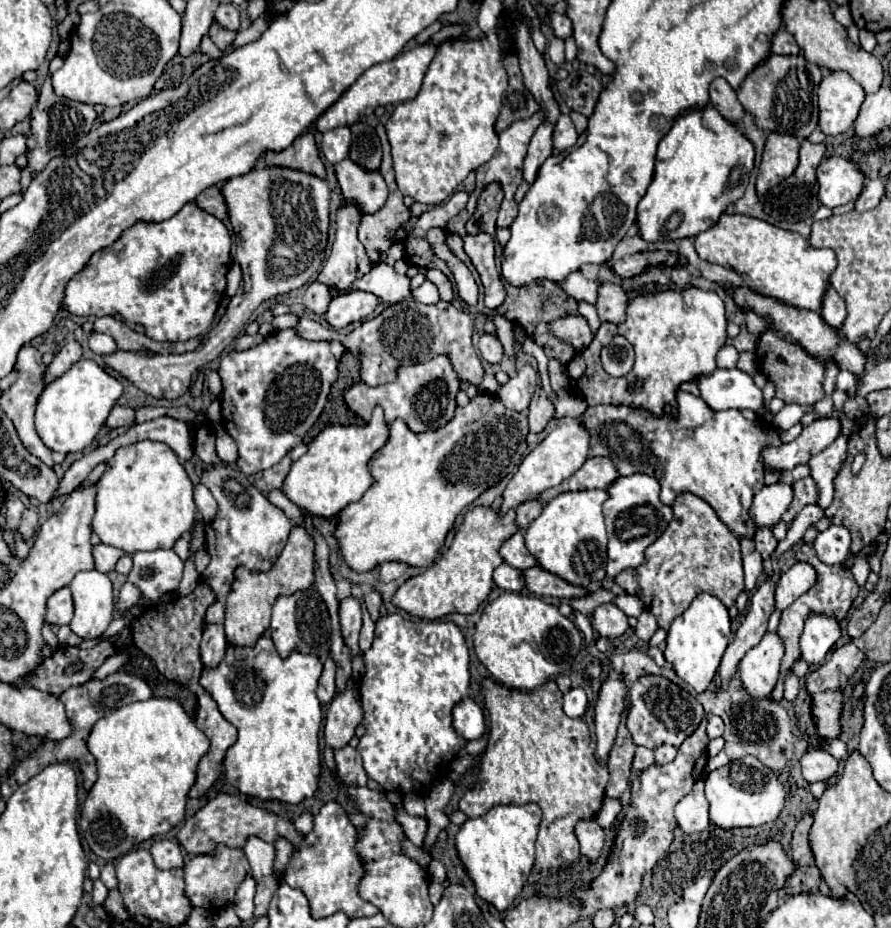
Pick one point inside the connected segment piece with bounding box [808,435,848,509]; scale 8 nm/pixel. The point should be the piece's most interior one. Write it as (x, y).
(823, 467)

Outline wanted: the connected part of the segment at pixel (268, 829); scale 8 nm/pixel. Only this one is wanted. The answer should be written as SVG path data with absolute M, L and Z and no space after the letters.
M220 793L218 797L208 801L200 811L196 811L194 817L184 821L176 833L176 839L190 855L214 855L218 845L226 845L232 849L244 849L246 839L250 839L250 835L270 845L276 845L276 839L284 837L292 843L292 847L298 847L298 843L302 843L304 839L304 835L296 831L294 823L288 817L270 813L268 809L256 807L230 793Z

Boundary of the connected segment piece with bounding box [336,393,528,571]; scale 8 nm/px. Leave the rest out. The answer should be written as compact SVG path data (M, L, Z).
M478 393L466 407L458 407L456 415L436 431L412 433L402 419L396 419L390 425L388 443L370 461L370 473L376 483L360 501L350 503L338 517L336 537L346 563L354 571L368 571L386 561L402 561L412 567L432 565L458 513L522 463L528 453L526 435L528 417L502 407L498 397L488 393Z

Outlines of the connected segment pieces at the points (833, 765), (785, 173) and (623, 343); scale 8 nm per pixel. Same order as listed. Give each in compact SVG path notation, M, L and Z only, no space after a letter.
M808 749L800 759L800 767L804 779L808 783L814 783L834 777L838 771L838 761L824 749Z
M770 133L766 139L756 191L758 195L766 195L770 187L776 187L782 179L790 177L798 167L798 151L800 143L792 135Z
M614 337L608 347L604 347L600 354L604 370L612 377L622 377L634 365L634 349L625 337Z

